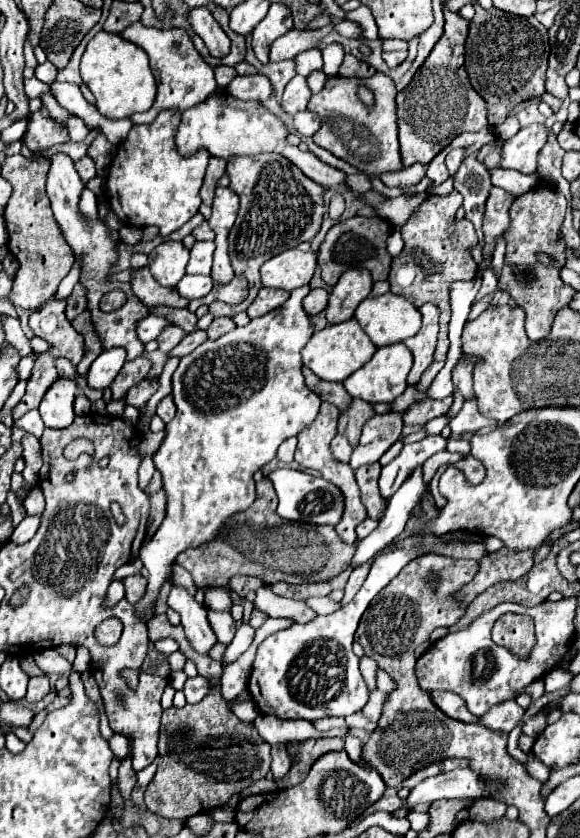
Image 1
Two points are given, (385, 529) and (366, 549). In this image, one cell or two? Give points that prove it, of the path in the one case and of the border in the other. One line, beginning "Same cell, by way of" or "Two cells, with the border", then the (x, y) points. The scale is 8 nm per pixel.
Same cell, by way of (376, 540)

